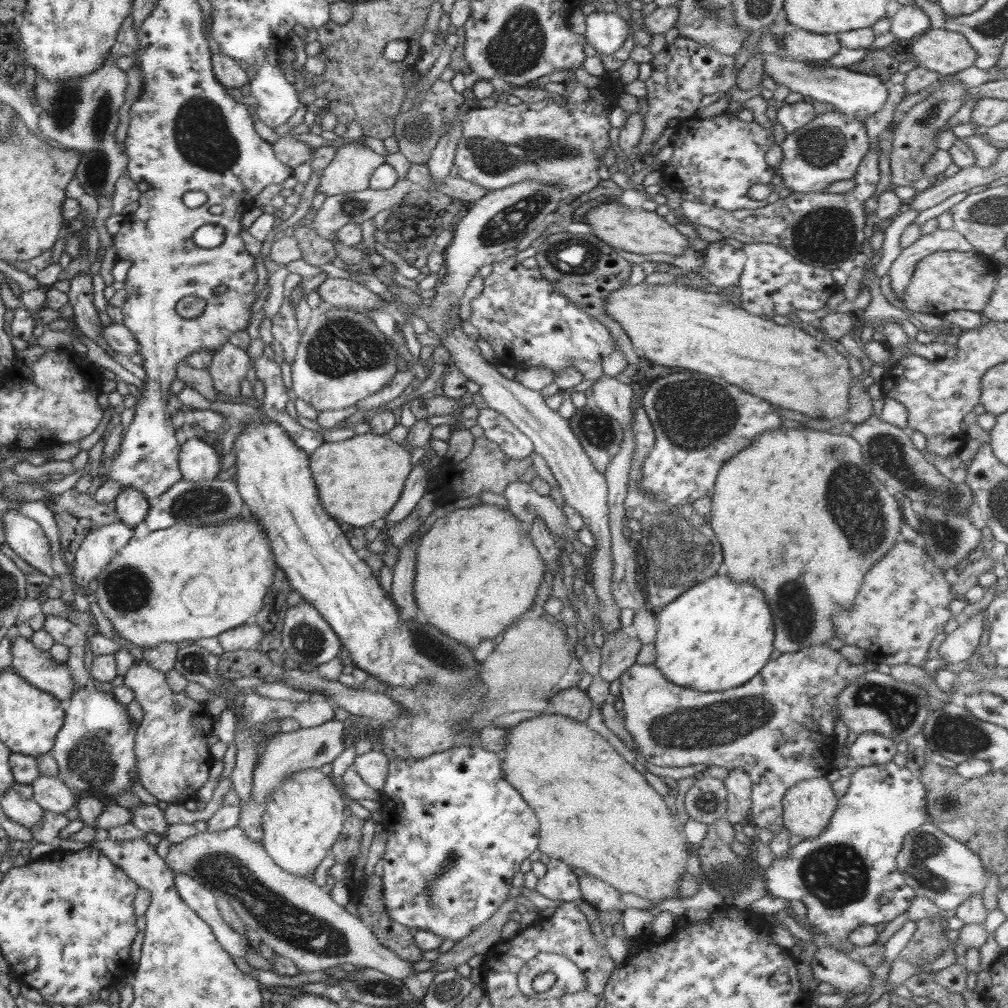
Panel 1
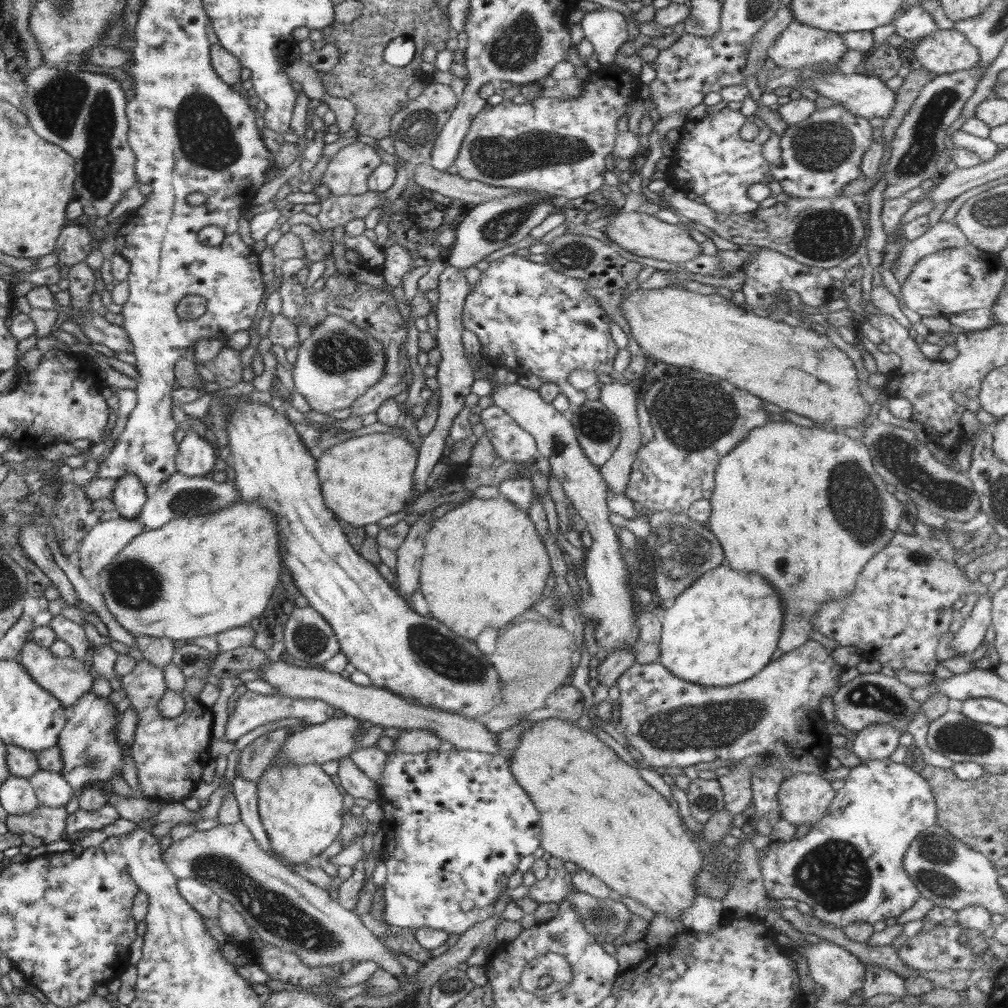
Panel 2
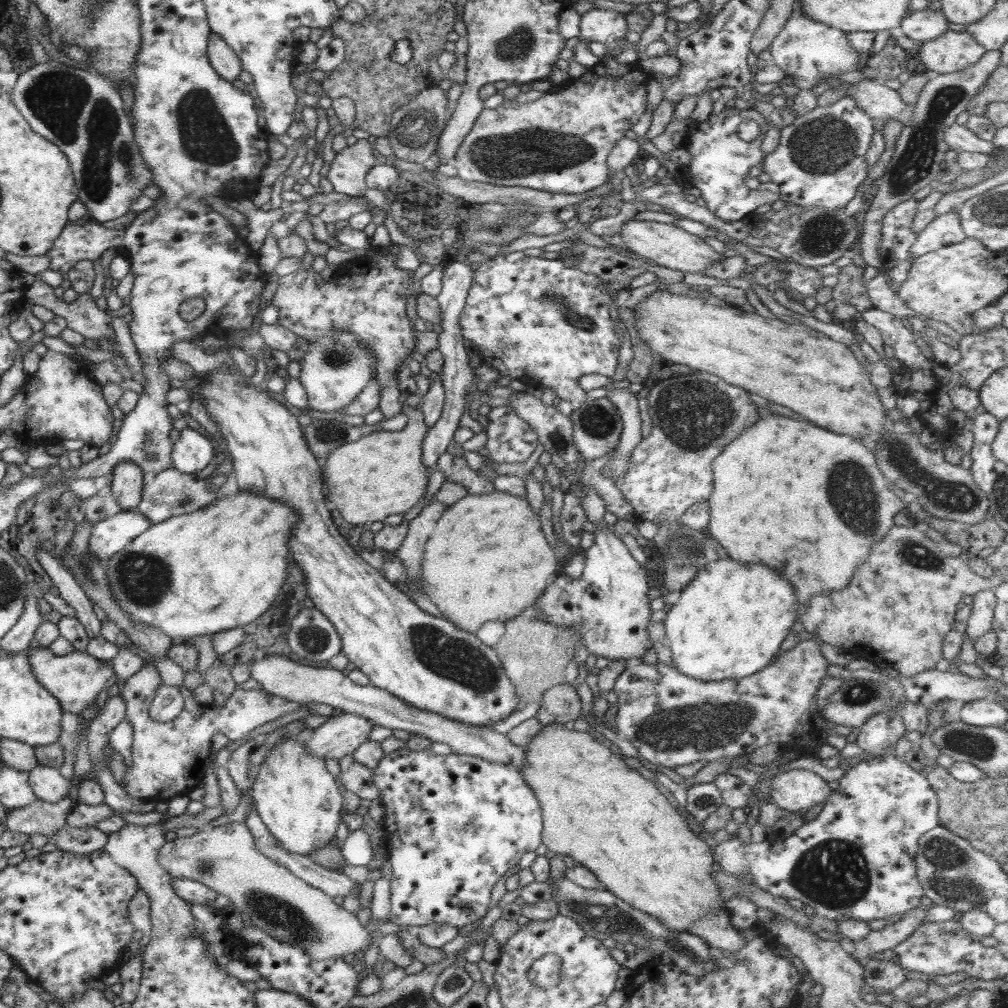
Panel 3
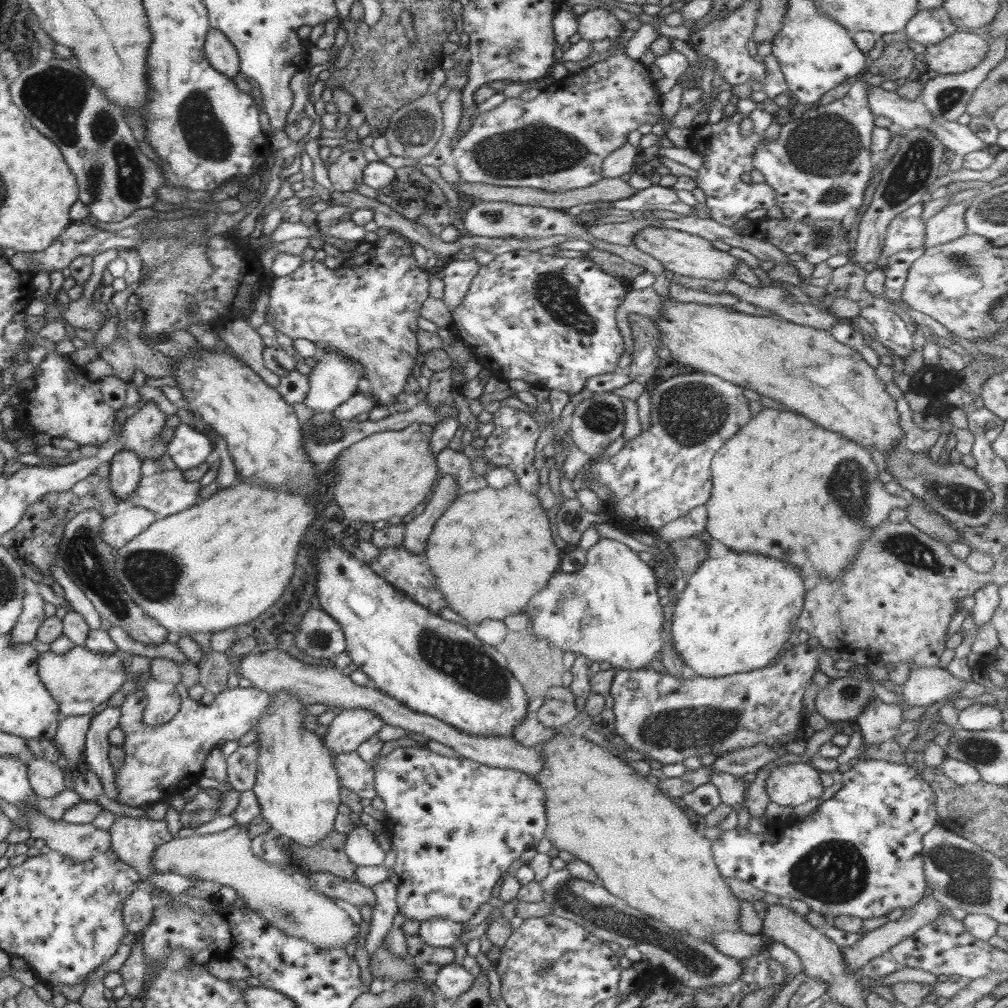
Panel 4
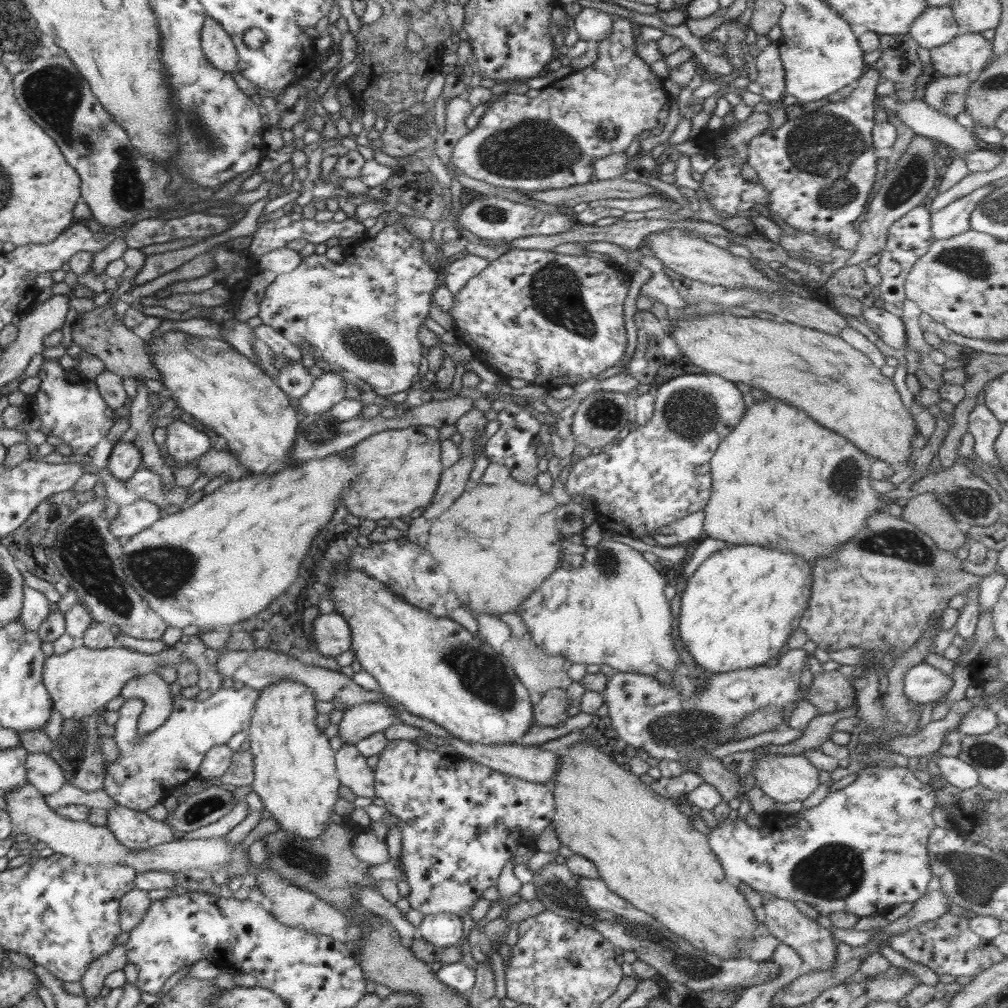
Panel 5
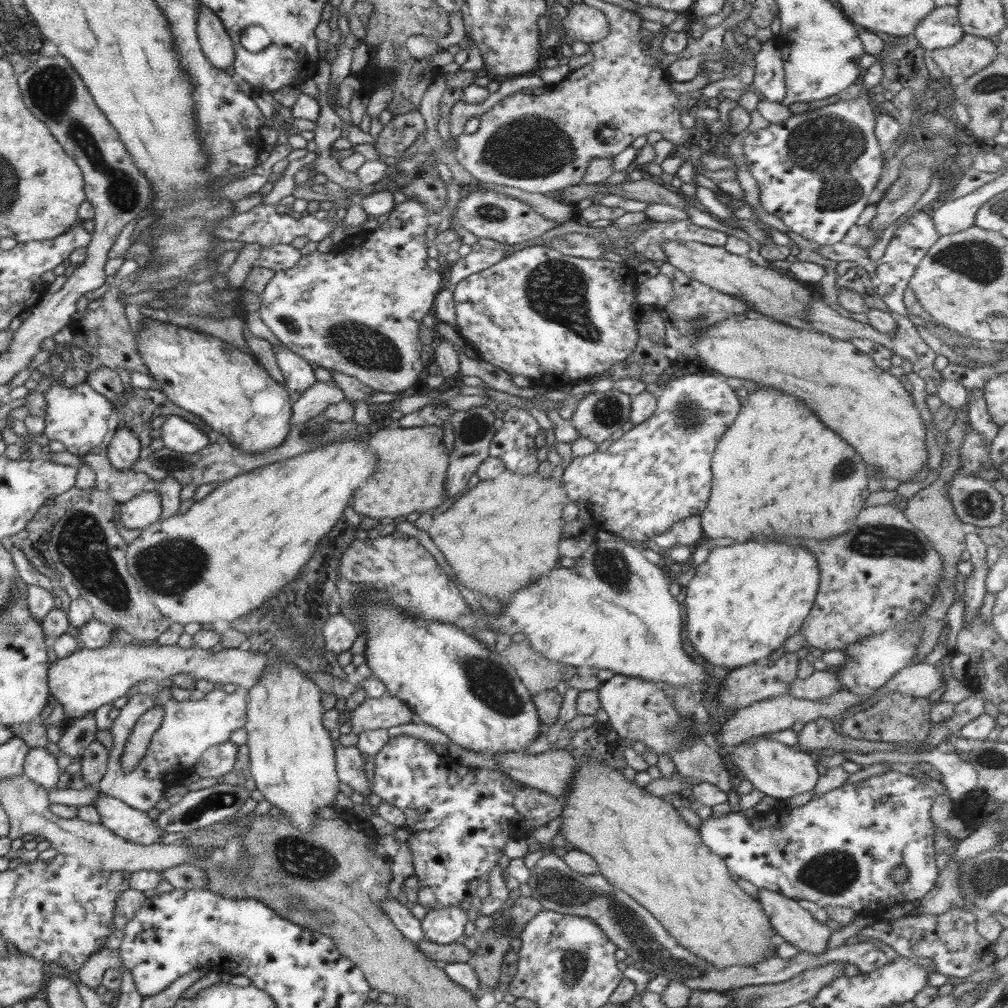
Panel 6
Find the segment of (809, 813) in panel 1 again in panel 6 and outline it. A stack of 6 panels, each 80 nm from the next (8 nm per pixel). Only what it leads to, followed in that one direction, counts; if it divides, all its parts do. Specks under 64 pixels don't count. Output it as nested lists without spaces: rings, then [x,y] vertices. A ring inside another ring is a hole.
[[[763,735],[753,736],[741,742],[735,746],[732,753],[725,754],[725,757],[732,760],[732,764],[736,766],[735,771],[742,774],[746,780],[750,780],[756,790],[778,800],[810,792],[819,779],[815,759],[810,753],[794,750],[791,746],[766,739]]]

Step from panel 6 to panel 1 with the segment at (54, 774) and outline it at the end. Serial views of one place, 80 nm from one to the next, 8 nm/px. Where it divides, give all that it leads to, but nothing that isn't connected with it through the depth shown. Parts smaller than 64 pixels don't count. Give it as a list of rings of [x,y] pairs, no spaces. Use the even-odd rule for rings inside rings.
[[[38,775],[31,784],[34,800],[54,814],[66,815],[78,803],[75,794],[57,776]]]

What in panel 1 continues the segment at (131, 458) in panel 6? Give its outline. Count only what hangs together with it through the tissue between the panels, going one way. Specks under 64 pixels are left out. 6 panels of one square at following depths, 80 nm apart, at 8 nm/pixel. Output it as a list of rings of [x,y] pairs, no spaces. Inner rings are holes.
[[[128,487],[122,488],[120,494],[117,494],[113,509],[120,521],[135,529],[141,522],[144,522],[149,505],[150,500],[146,499],[144,494],[137,489]]]

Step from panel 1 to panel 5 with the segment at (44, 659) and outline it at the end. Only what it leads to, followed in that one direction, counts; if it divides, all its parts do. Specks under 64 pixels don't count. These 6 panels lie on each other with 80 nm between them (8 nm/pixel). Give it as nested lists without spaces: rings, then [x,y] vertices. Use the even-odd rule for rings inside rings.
[[[84,645],[79,648],[73,648],[64,654],[54,653],[50,657],[45,658],[44,668],[42,669],[43,683],[50,693],[50,698],[53,702],[54,710],[58,710],[64,719],[83,719],[90,716],[94,711],[106,707],[116,696],[122,694],[123,686],[126,682],[133,678],[155,672],[160,667],[174,667],[185,660],[185,656],[180,651],[180,648],[167,646],[158,654],[142,654],[137,650],[129,648],[106,648],[106,649],[91,649]]]

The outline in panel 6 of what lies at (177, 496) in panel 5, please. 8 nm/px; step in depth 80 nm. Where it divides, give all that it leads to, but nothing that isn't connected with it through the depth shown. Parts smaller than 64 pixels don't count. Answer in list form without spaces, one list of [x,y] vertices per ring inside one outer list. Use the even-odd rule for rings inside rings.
[[[86,453],[81,460],[87,462],[95,475],[95,489],[108,493],[116,503],[128,502],[141,493],[158,490],[158,483],[144,472],[118,471],[104,453]]]

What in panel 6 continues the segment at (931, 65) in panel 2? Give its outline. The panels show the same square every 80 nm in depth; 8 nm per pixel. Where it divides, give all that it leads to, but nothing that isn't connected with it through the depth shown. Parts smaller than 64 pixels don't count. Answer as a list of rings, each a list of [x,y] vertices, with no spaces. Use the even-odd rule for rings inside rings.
[[[964,33],[962,38],[954,46],[934,49],[930,52],[930,56],[940,66],[940,70],[942,70],[947,79],[952,76],[965,76],[968,78],[990,65],[1000,51],[1001,47],[994,45],[992,39]]]

